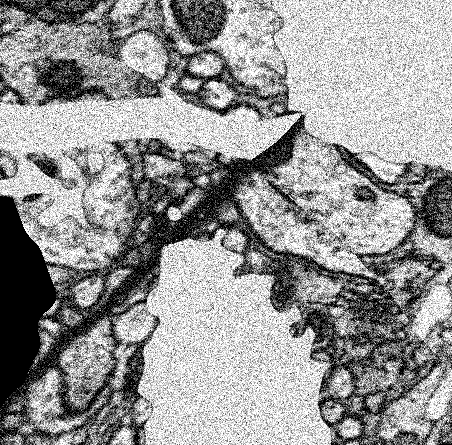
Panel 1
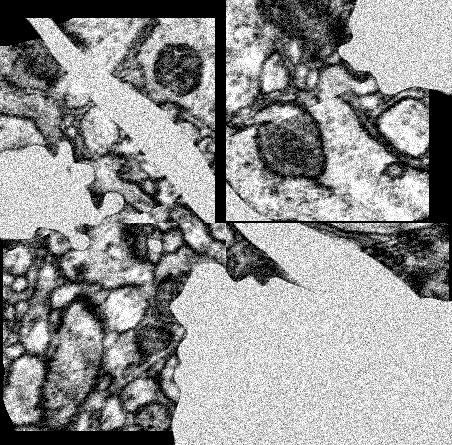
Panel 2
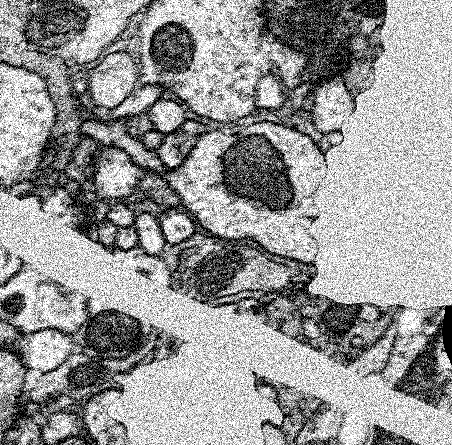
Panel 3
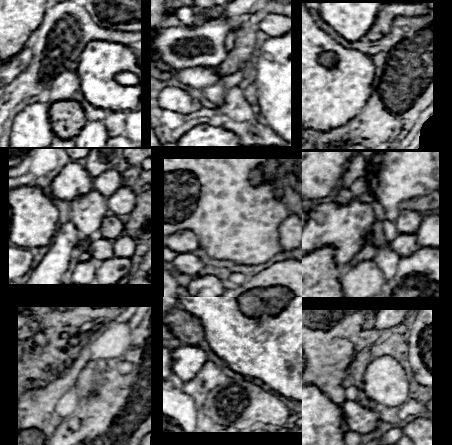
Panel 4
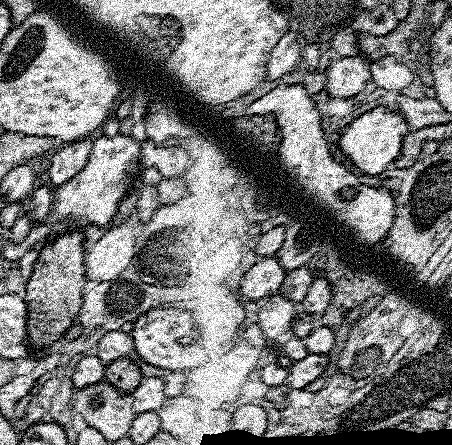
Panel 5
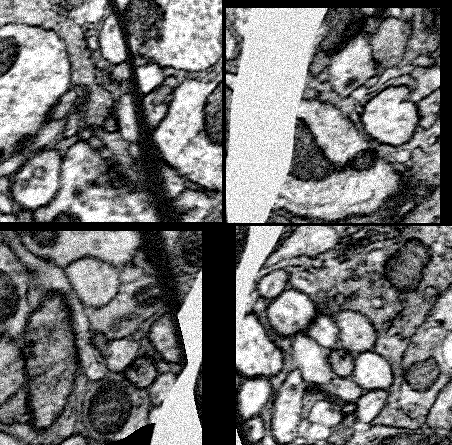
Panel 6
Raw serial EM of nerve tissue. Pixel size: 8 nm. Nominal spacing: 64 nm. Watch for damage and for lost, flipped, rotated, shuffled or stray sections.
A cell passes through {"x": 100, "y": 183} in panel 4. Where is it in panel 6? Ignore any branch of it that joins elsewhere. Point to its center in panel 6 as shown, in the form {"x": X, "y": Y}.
{"x": 324, "y": 332}

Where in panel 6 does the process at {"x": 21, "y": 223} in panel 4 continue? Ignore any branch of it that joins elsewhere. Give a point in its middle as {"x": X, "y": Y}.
{"x": 248, "y": 348}

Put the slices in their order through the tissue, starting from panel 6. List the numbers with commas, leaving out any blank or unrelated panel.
6, 3, 2, 5, 1, 4

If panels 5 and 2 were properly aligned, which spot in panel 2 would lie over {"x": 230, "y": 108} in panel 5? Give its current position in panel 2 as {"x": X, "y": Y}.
{"x": 236, "y": 115}

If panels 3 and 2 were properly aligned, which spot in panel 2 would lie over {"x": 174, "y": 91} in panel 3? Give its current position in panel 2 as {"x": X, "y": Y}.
{"x": 185, "y": 114}

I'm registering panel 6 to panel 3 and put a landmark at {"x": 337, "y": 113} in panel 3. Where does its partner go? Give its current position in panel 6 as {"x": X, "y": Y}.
{"x": 356, "y": 72}

